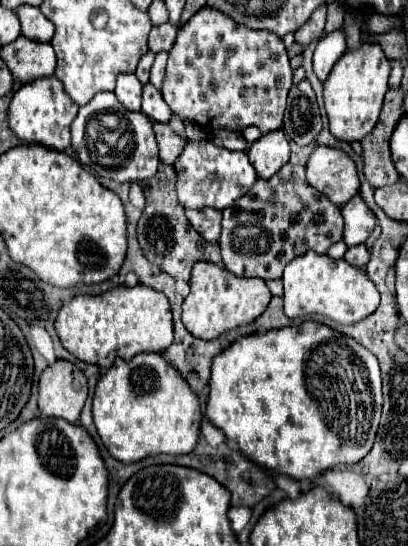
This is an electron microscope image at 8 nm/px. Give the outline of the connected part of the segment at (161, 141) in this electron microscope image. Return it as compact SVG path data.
M152 122L152 128L154 128L158 150L160 150L160 160L164 164L172 164L176 160L176 156L182 152L186 140L182 136L174 134L172 128L164 122Z

